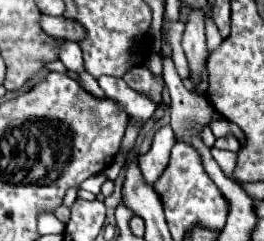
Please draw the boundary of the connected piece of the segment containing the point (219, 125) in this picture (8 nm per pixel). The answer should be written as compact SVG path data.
M213 120L211 124L209 124L209 128L211 128L211 132L215 134L215 138L219 138L219 136L225 136L225 134L235 134L237 138L241 138L241 144L245 142L243 140L243 132L235 126L235 124L225 124L225 122L219 122L219 120Z

